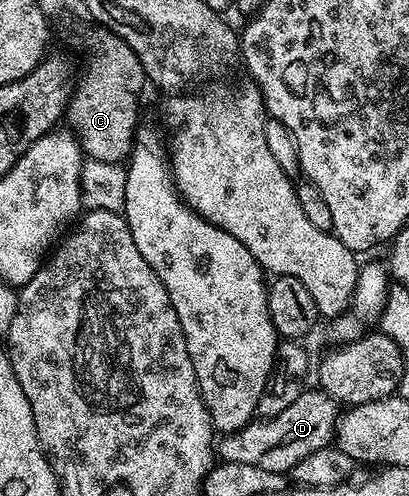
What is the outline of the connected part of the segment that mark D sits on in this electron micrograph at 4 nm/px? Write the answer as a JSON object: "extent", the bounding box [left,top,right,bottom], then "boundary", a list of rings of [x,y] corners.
{"extent":[216,387,340,474],"boundary":[[[317,387],[307,388],[280,415],[255,419],[235,433],[225,434],[217,442],[216,453],[222,461],[248,463],[266,471],[289,474],[300,459],[308,459],[312,451],[327,448],[335,440],[340,406]]]}

